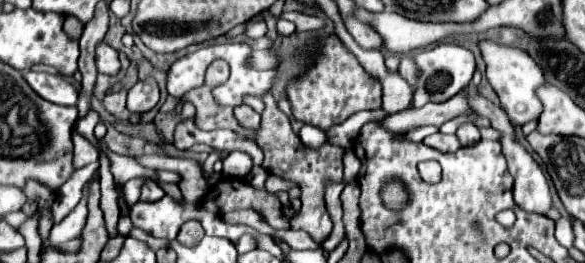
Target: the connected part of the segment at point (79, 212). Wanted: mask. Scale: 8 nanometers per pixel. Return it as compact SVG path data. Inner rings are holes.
M87 181L87 185L83 187L83 197L81 201L75 205L75 209L59 223L53 225L51 229L51 241L55 243L63 243L63 241L69 241L69 239L75 239L81 235L85 223L87 223L87 197L89 197L89 187L91 187L91 181Z

